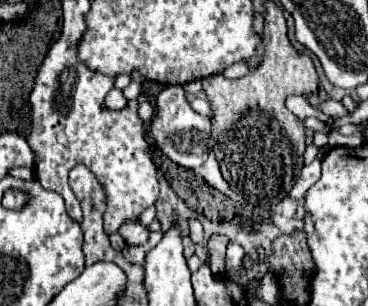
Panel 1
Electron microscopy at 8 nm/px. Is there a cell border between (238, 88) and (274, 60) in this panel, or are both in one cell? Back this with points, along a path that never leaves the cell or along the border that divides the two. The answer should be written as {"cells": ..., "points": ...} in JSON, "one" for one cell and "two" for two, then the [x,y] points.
{"cells":"one","points":[[256,75]]}

